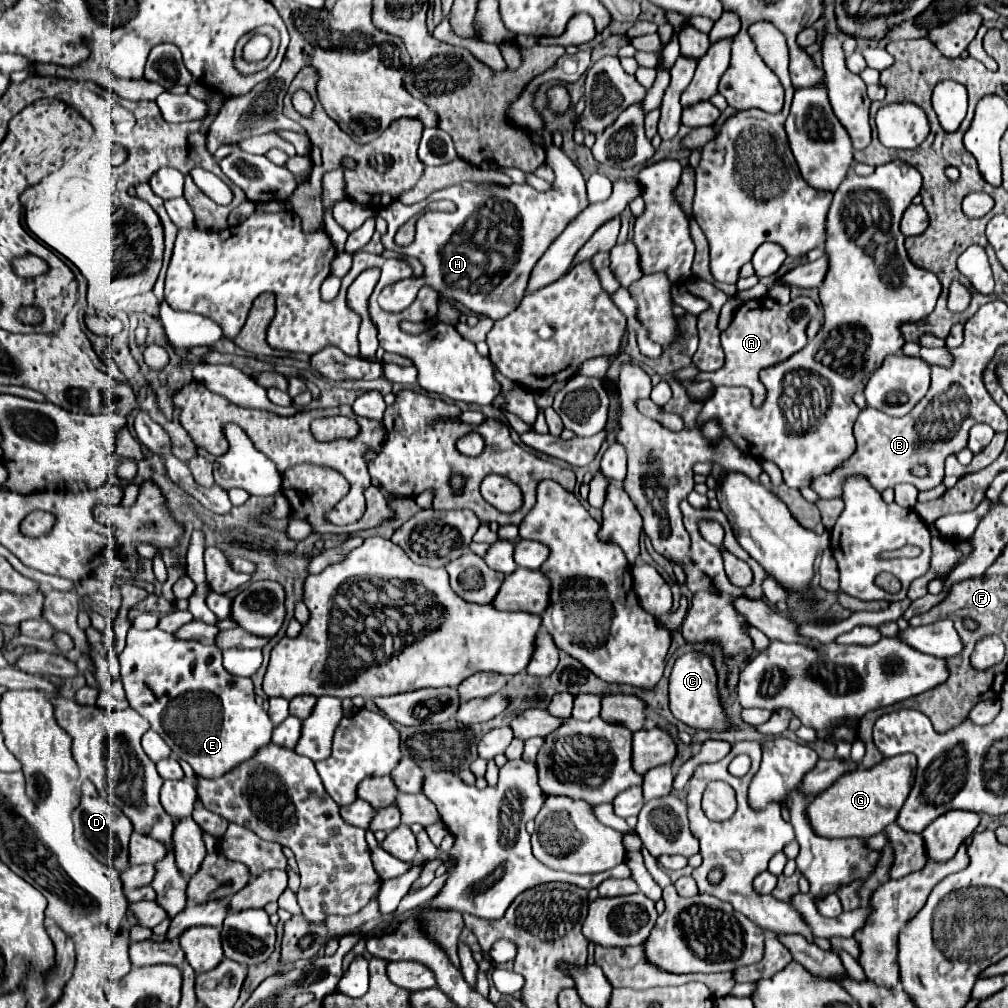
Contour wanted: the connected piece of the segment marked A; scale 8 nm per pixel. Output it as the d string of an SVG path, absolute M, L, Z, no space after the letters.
M798 296L788 304L778 304L772 298L758 298L740 304L734 312L730 326L722 332L722 348L726 362L716 372L700 372L695 382L708 380L714 386L746 386L752 392L754 408L760 408L766 400L766 388L758 380L762 368L774 366L806 346L806 326L812 316L818 314L820 304L810 296Z

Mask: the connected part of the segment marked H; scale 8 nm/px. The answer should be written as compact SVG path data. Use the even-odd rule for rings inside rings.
M554 145L546 147L546 163L556 175L554 188L548 192L532 190L532 186L528 184L500 186L462 182L458 186L438 190L430 198L412 206L394 200L392 204L382 208L380 216L388 222L388 232L382 236L384 248L420 258L420 262L424 264L424 276L400 280L386 286L378 296L380 308L384 308L386 312L402 312L414 302L420 288L428 284L436 292L440 292L442 298L456 300L472 312L484 314L492 320L500 320L510 314L520 304L526 292L526 284L534 264L540 260L546 248L564 232L570 220L590 204L582 172L560 150L561 148ZM438 198L454 200L456 212L422 214L416 224L416 240L406 248L396 246L396 230L406 220L410 220L412 214L418 214L422 208L426 208L428 202ZM506 214L510 214L510 222L506 222Z

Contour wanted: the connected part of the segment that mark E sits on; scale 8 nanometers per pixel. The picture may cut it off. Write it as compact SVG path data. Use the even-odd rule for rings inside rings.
M130 628L126 636L126 648L118 658L130 708L144 716L152 730L158 732L172 748L172 754L186 760L198 776L216 780L242 760L254 756L260 746L270 742L274 724L270 722L266 710L256 704L252 680L228 674L222 666L222 650L218 646L206 646L194 640L178 640L174 634L168 634L160 628L148 632Z

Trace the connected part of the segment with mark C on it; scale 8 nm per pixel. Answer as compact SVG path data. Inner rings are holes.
M688 652L680 656L670 674L670 710L684 724L698 730L728 730L724 710L718 702L716 672L712 660L700 652Z

